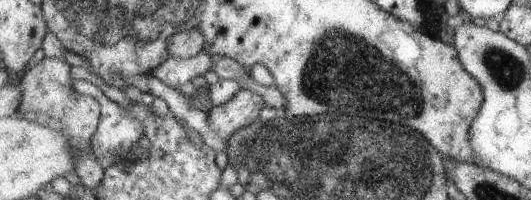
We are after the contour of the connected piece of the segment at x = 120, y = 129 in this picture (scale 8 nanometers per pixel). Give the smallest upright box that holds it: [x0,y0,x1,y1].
[73,79,146,169]

